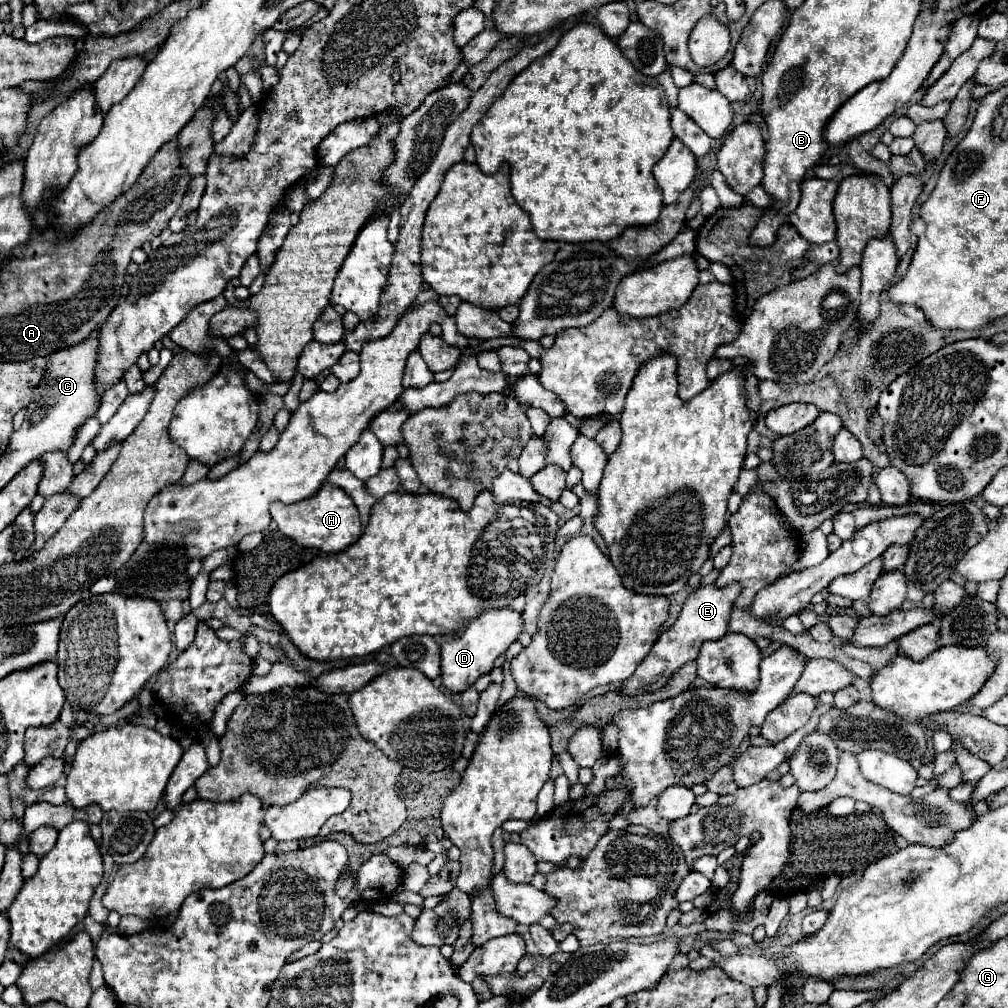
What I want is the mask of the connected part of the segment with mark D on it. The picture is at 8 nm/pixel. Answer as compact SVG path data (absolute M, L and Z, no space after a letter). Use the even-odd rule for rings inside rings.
M500 608L500 610L484 610L474 622L468 622L454 638L444 638L442 648L442 684L454 694L460 694L474 686L474 682L494 668L494 662L500 654L508 650L508 646L518 638L524 630L524 622L518 612Z

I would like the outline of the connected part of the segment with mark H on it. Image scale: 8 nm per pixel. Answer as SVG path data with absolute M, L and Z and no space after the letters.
M328 482L314 496L300 500L296 504L274 502L270 506L270 514L272 514L274 526L282 534L286 534L294 542L298 542L300 546L318 548L318 550L332 552L332 554L354 544L362 534L358 510L356 510L352 498L346 492L342 492L338 486L332 486Z

